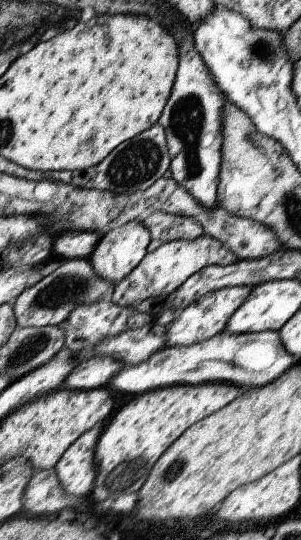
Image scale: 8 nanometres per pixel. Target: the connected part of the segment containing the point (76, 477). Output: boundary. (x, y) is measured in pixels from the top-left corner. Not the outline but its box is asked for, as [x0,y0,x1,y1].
[55,427,101,497]

